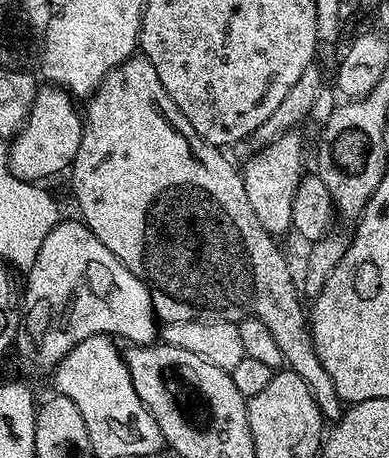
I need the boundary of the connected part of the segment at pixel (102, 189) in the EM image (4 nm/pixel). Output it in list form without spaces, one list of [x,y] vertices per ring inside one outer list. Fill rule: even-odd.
[[[134,55],[127,58],[119,67],[115,67],[99,83],[99,87],[94,91],[92,97],[88,98],[86,109],[83,109],[83,128],[81,130],[81,142],[79,151],[75,155],[71,166],[73,173],[73,197],[77,200],[77,205],[81,208],[80,216],[83,218],[85,226],[96,235],[99,243],[127,267],[145,285],[149,286],[153,313],[156,314],[158,322],[161,323],[191,323],[192,321],[231,321],[238,323],[245,317],[254,317],[263,321],[264,326],[271,331],[272,338],[279,345],[279,351],[284,357],[284,364],[311,387],[311,395],[315,399],[326,422],[336,423],[340,421],[343,412],[343,402],[339,394],[335,391],[335,383],[331,383],[331,375],[327,375],[327,370],[323,363],[319,363],[319,355],[315,351],[313,336],[309,331],[306,306],[301,306],[303,302],[302,294],[299,292],[298,282],[293,282],[293,273],[289,270],[289,261],[281,254],[281,249],[276,245],[274,238],[259,223],[255,216],[255,210],[251,207],[251,202],[247,200],[247,187],[243,187],[241,169],[233,166],[224,157],[222,150],[216,145],[209,145],[187,123],[183,111],[175,107],[171,95],[163,91],[163,83],[159,83],[159,74],[155,67],[144,55]]]

